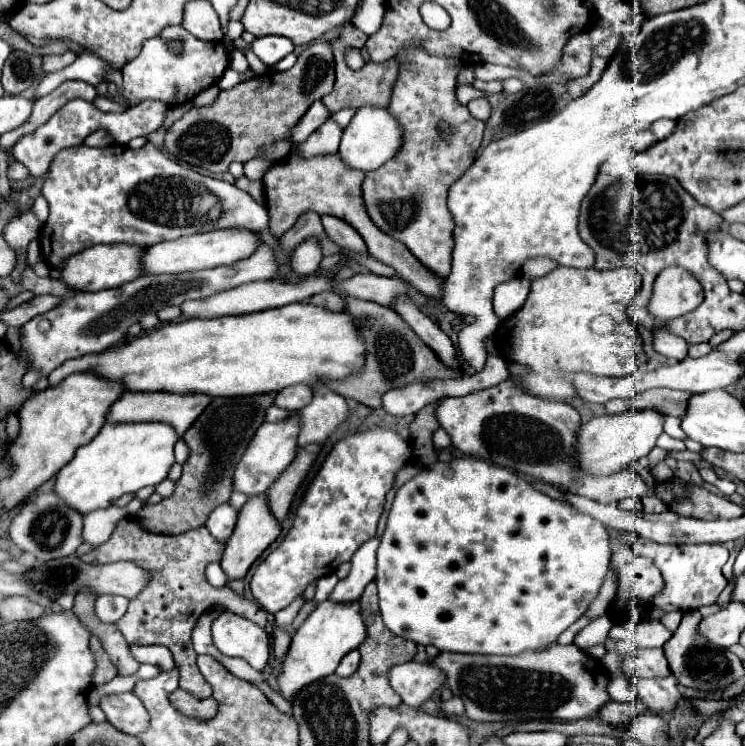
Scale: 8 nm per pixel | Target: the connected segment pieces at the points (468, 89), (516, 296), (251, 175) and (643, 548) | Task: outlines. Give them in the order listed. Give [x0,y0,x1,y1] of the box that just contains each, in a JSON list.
[[456,84,484,105],[494,278,530,320],[244,158,274,180],[632,537,728,612]]

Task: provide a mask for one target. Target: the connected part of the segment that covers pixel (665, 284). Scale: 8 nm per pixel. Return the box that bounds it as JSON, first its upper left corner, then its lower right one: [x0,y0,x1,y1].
[650,266,700,322]

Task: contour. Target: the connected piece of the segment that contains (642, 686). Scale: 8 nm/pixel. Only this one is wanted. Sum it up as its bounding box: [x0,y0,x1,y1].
[634,676,682,714]

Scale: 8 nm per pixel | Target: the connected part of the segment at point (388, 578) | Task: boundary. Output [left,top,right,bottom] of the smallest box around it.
[378,458,610,654]

